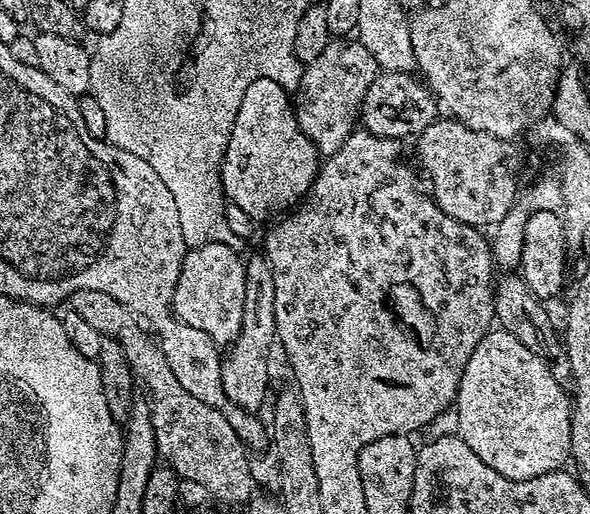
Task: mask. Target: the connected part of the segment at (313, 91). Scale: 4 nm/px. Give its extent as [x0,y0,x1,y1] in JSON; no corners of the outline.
[294,40,378,158]

